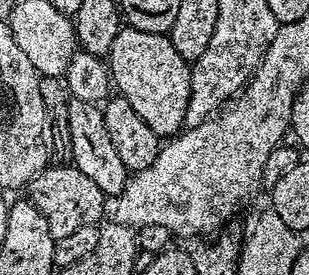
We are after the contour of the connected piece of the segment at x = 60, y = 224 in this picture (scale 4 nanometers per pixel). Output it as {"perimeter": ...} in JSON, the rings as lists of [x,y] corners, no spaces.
{"perimeter":[[[48,165],[41,173],[31,178],[25,188],[26,198],[45,217],[49,224],[49,233],[57,240],[69,237],[69,233],[82,227],[94,227],[104,218],[103,202],[105,196],[101,189],[85,173],[81,173],[73,165]]]}

